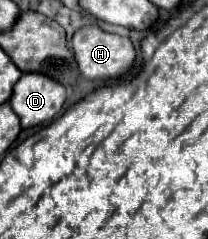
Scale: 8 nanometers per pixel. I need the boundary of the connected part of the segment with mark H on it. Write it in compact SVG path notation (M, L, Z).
M84 25L72 35L74 59L86 79L108 79L124 73L136 53L128 37L102 31L98 25Z

